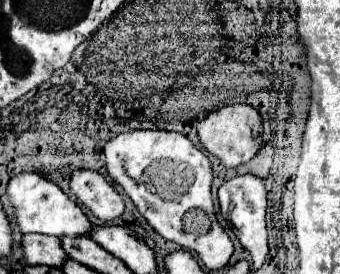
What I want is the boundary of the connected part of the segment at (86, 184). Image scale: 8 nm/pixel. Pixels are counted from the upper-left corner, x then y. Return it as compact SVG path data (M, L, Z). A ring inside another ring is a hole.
M74 169L70 189L102 221L112 221L124 211L122 197L104 177L98 177L96 171Z

